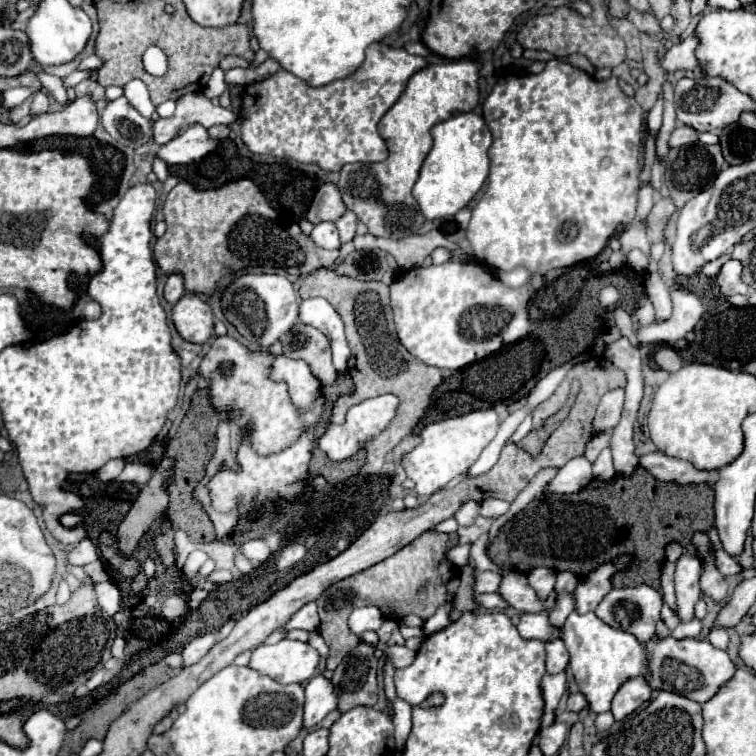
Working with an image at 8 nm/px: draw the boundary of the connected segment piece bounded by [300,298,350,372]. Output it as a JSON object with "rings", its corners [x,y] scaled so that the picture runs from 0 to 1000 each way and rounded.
{"rings":[[[429,394],[399,397],[397,426],[415,431],[434,444],[439,455],[439,468],[442,468],[442,487],[447,492],[455,492],[463,474],[463,460],[455,444],[455,426],[450,415],[442,410],[442,405],[437,405],[437,399],[431,399]]]}

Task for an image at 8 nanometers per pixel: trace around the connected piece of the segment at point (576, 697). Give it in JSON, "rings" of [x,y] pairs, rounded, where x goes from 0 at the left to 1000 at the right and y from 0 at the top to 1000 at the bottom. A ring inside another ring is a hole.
{"rings":[[[765,915],[765,918],[754,918],[751,921],[751,929],[749,929],[749,939],[754,939],[754,942],[767,942],[772,934],[775,934],[778,929],[775,929],[775,923]]]}

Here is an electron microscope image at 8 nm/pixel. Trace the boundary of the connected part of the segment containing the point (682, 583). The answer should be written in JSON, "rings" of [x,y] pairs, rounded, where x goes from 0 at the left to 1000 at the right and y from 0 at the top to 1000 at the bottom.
{"rings":[[[905,730],[902,738],[894,743],[894,791],[897,791],[897,817],[910,823],[918,817],[918,799],[923,796],[926,780],[926,759],[929,743],[918,735]]]}

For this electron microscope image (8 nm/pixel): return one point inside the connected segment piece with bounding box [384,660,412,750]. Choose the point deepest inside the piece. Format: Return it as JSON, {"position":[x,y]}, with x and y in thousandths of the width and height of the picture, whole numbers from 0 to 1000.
{"position":[532,939]}

